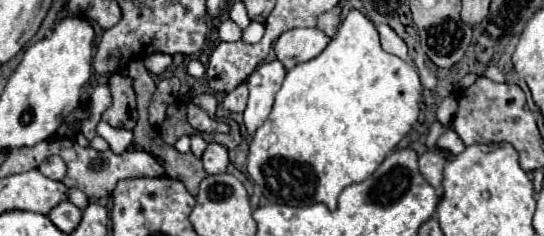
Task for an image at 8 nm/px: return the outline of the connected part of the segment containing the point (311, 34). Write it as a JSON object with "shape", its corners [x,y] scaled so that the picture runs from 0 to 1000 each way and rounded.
{"shape":[[[585,114],[533,123],[511,157],[504,216],[511,258],[518,258],[526,292],[537,292],[548,267],[570,258],[581,233],[588,233],[603,182],[607,182],[607,157]]]}

